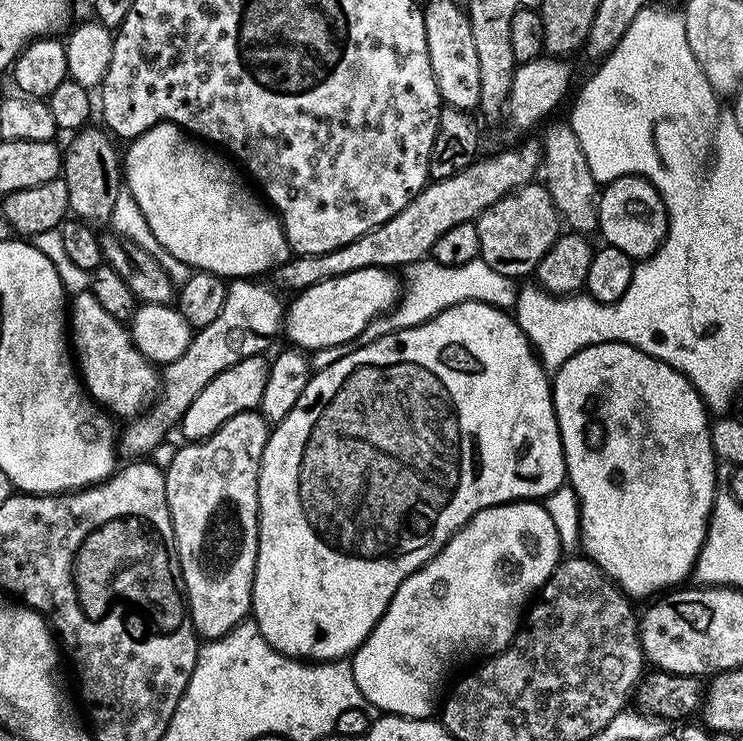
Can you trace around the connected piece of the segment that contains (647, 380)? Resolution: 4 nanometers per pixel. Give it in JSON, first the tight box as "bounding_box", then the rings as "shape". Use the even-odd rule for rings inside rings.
{"bounding_box":[551,342,718,598],"shape":[[[618,342],[595,344],[578,350],[578,354],[570,357],[555,372],[551,386],[552,409],[556,412],[560,441],[564,447],[564,461],[568,467],[566,480],[576,492],[576,497],[579,500],[580,536],[578,544],[580,548],[584,547],[583,555],[587,559],[593,560],[608,576],[608,579],[613,581],[616,587],[629,598],[652,595],[655,597],[665,590],[672,590],[683,585],[687,581],[684,579],[693,575],[700,547],[704,544],[704,537],[708,535],[708,521],[718,491],[718,485],[716,485],[718,461],[716,455],[712,453],[710,412],[703,398],[700,397],[700,393],[680,369],[672,368],[666,362],[662,362],[634,346]]]}

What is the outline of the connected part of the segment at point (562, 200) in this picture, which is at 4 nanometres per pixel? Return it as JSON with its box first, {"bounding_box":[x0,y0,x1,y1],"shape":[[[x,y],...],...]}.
{"bounding_box":[539,123,599,234],"shape":[[[571,123],[552,124],[545,130],[539,175],[561,221],[571,231],[592,234],[599,229],[598,181],[590,174],[590,162],[586,162],[586,154],[582,154],[582,142],[578,142],[578,134],[574,134]]]}

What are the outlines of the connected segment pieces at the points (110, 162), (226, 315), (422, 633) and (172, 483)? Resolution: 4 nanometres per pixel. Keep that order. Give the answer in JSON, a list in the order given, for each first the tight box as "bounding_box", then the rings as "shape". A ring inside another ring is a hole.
[{"bounding_box":[62,127,122,222],"shape":[[[85,127],[75,133],[62,152],[62,178],[70,190],[69,213],[75,219],[85,222],[96,220],[111,221],[114,214],[114,202],[122,191],[122,158],[117,152],[113,137],[99,127]]]},{"bounding_box":[118,278,285,458],"shape":[[[236,278],[228,284],[226,306],[218,313],[218,318],[210,326],[199,329],[193,335],[190,346],[182,353],[182,358],[163,365],[162,379],[158,395],[150,407],[139,416],[129,419],[128,424],[118,436],[121,449],[129,452],[129,457],[140,458],[143,452],[152,452],[168,436],[168,431],[179,425],[180,419],[190,410],[190,402],[202,394],[202,389],[209,384],[222,370],[234,366],[251,356],[267,353],[272,339],[281,335],[284,327],[285,301],[281,293],[271,283],[260,278]]]},{"bounding_box":[350,500,562,720],"shape":[[[517,500],[511,504],[495,504],[478,514],[474,514],[474,518],[466,521],[448,539],[448,543],[445,544],[444,549],[429,564],[423,564],[417,572],[410,574],[410,578],[406,578],[406,582],[402,582],[402,586],[398,586],[394,598],[388,604],[388,609],[384,611],[380,621],[372,627],[371,634],[356,649],[350,663],[352,665],[352,673],[354,674],[354,682],[358,686],[358,690],[362,690],[362,694],[368,699],[368,703],[373,709],[375,707],[381,708],[379,710],[381,713],[394,716],[408,716],[412,720],[429,719],[437,711],[438,705],[441,703],[442,693],[445,691],[444,679],[448,676],[448,667],[452,664],[452,656],[481,655],[480,657],[487,658],[496,655],[503,648],[507,648],[522,627],[522,617],[526,612],[525,605],[544,587],[545,582],[550,578],[550,574],[555,570],[556,565],[560,563],[561,559],[562,547],[558,532],[554,528],[553,519],[550,518],[543,503],[530,500]]]},{"bounding_box":[164,411,270,641],"shape":[[[259,411],[234,414],[221,426],[213,436],[207,436],[204,440],[181,443],[181,448],[172,456],[172,461],[166,464],[164,481],[166,482],[166,502],[170,506],[170,518],[176,535],[176,553],[180,559],[180,578],[184,582],[184,595],[188,601],[188,612],[192,616],[192,627],[196,629],[197,637],[205,641],[222,638],[234,626],[238,626],[244,620],[249,619],[252,611],[252,587],[254,586],[254,570],[258,558],[258,534],[260,533],[260,515],[258,514],[258,474],[262,454],[266,450],[266,442],[270,435],[270,425],[260,415]]]}]

